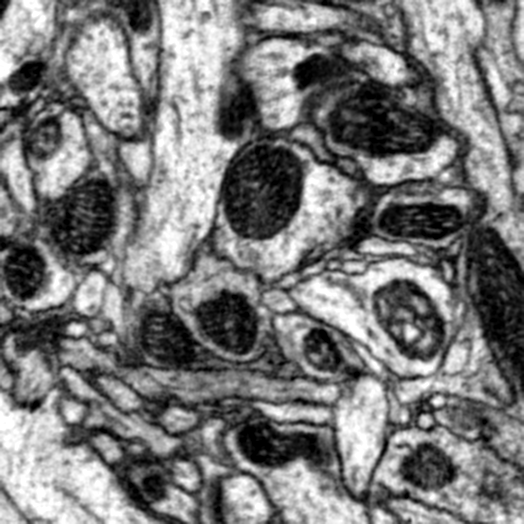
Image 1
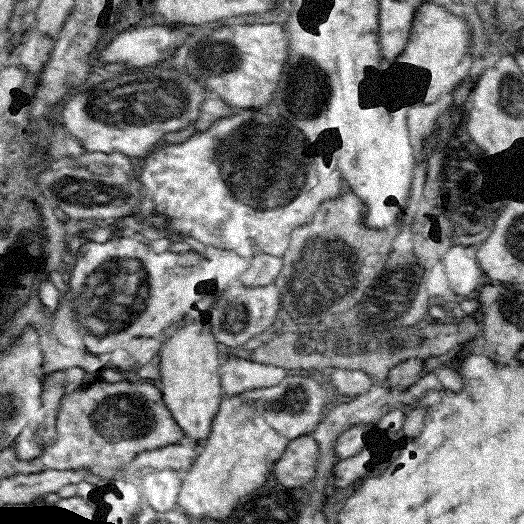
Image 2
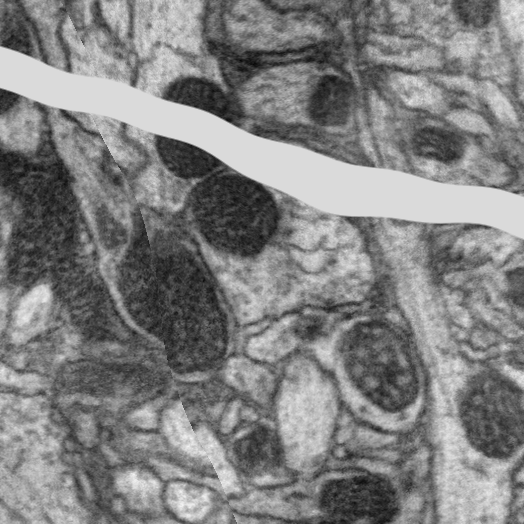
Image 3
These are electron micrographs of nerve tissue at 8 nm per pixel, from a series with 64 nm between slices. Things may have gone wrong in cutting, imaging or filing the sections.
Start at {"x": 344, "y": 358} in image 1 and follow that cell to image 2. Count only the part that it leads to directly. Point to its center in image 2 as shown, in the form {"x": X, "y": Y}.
{"x": 234, "y": 327}

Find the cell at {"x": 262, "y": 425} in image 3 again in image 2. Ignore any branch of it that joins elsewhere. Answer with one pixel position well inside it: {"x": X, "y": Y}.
{"x": 237, "y": 374}

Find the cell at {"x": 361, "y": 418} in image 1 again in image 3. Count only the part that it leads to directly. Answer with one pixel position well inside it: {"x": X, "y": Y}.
{"x": 305, "y": 403}

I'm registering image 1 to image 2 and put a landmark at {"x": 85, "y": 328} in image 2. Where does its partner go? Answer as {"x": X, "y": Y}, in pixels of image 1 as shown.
{"x": 437, "y": 354}

